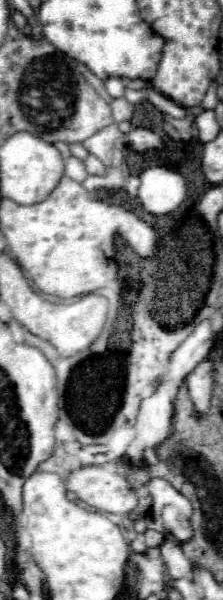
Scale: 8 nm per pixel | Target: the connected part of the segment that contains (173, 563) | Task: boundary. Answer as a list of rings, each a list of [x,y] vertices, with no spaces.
[[[162,543],[160,547],[162,551],[162,557],[164,557],[164,563],[168,567],[168,573],[170,573],[170,579],[182,579],[184,575],[190,575],[192,571],[192,563],[186,559],[186,555],[182,553],[180,545],[178,543]]]

